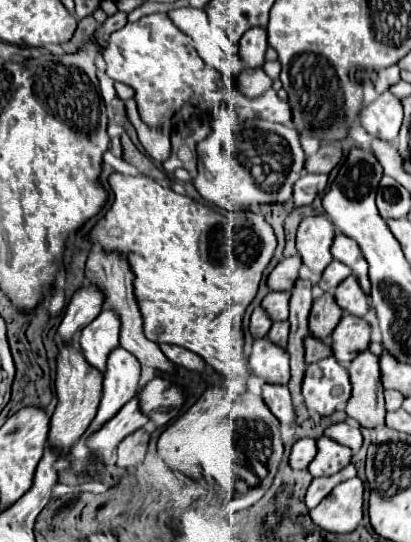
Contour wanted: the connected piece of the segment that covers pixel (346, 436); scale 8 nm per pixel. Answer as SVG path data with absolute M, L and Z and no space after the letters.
M342 421L342 423L336 423L336 425L328 427L324 431L324 435L342 443L344 447L350 447L354 453L358 453L358 449L362 447L360 427L354 427L354 423L348 423L348 421Z

